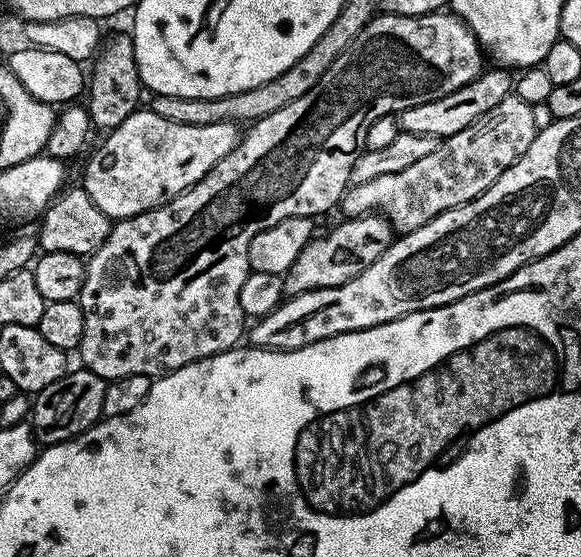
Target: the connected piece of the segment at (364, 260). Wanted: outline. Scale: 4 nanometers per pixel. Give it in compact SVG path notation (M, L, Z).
M380 214L350 216L342 221L342 224L335 225L326 236L316 235L309 241L303 254L295 258L291 270L285 272L281 282L286 297L351 282L351 278L363 274L363 270L367 270L367 266L371 266L375 258L385 253L395 239L393 225Z

